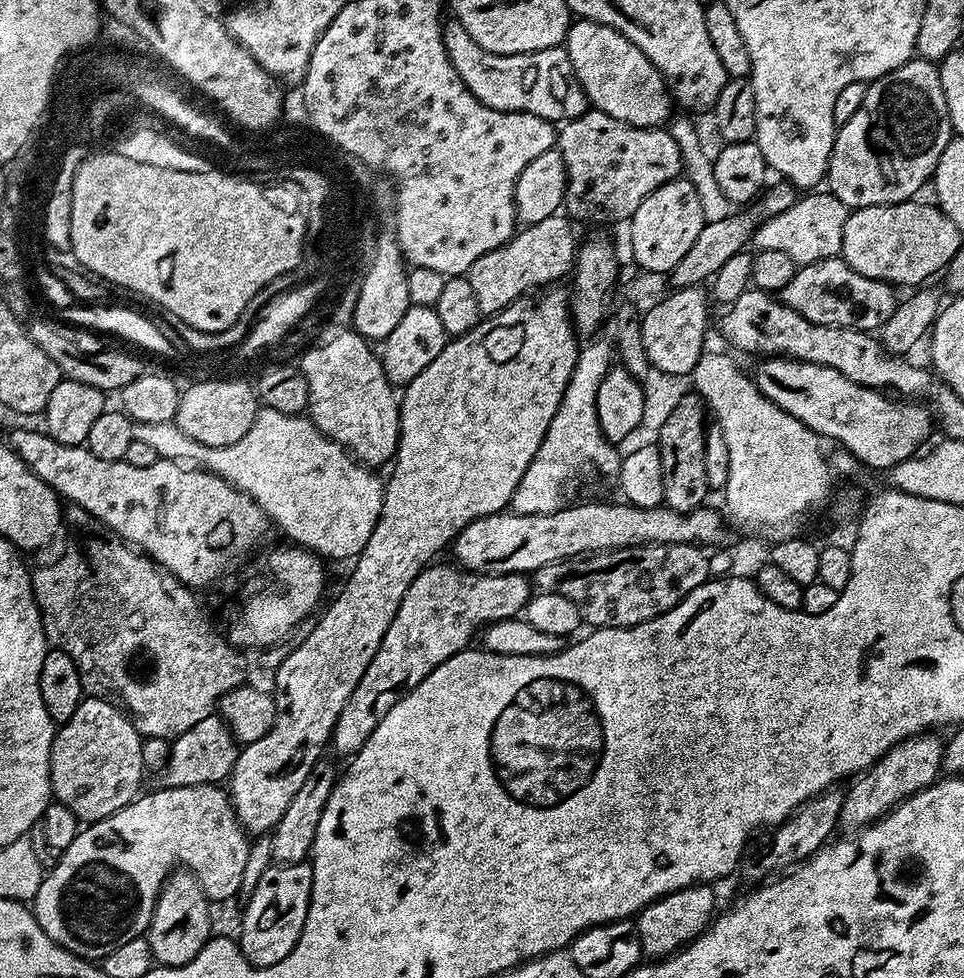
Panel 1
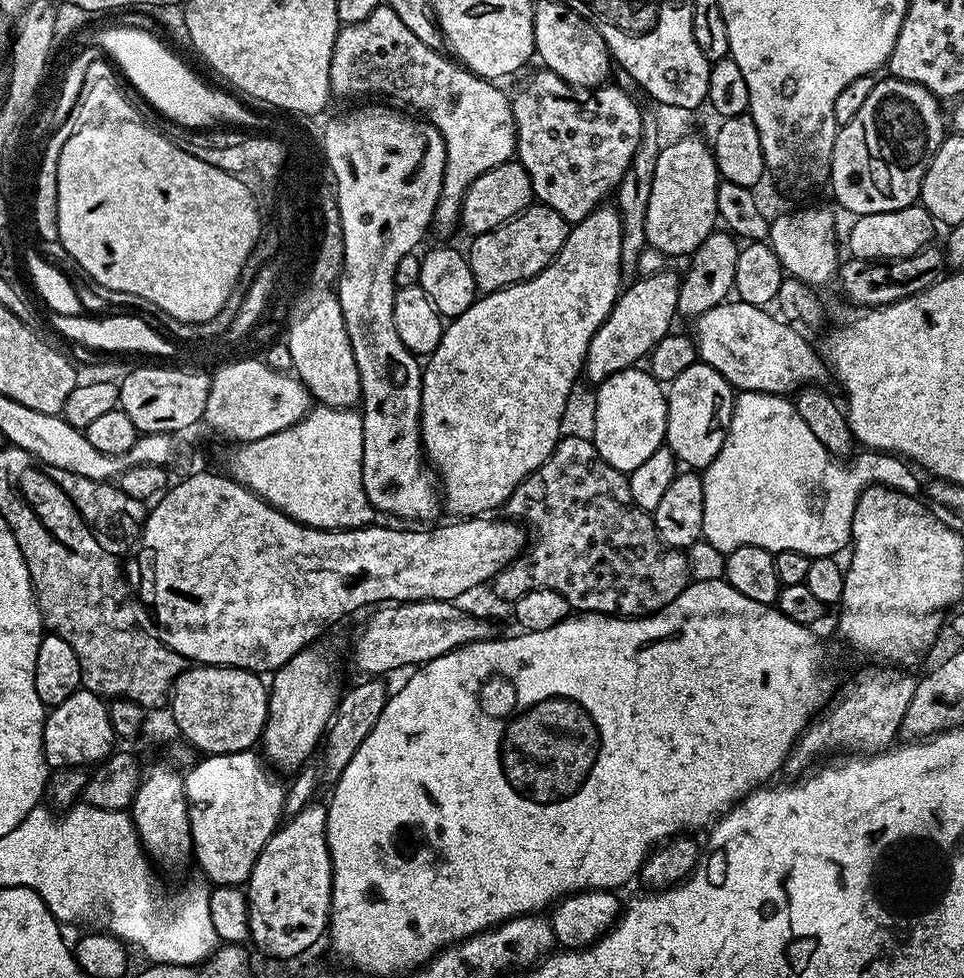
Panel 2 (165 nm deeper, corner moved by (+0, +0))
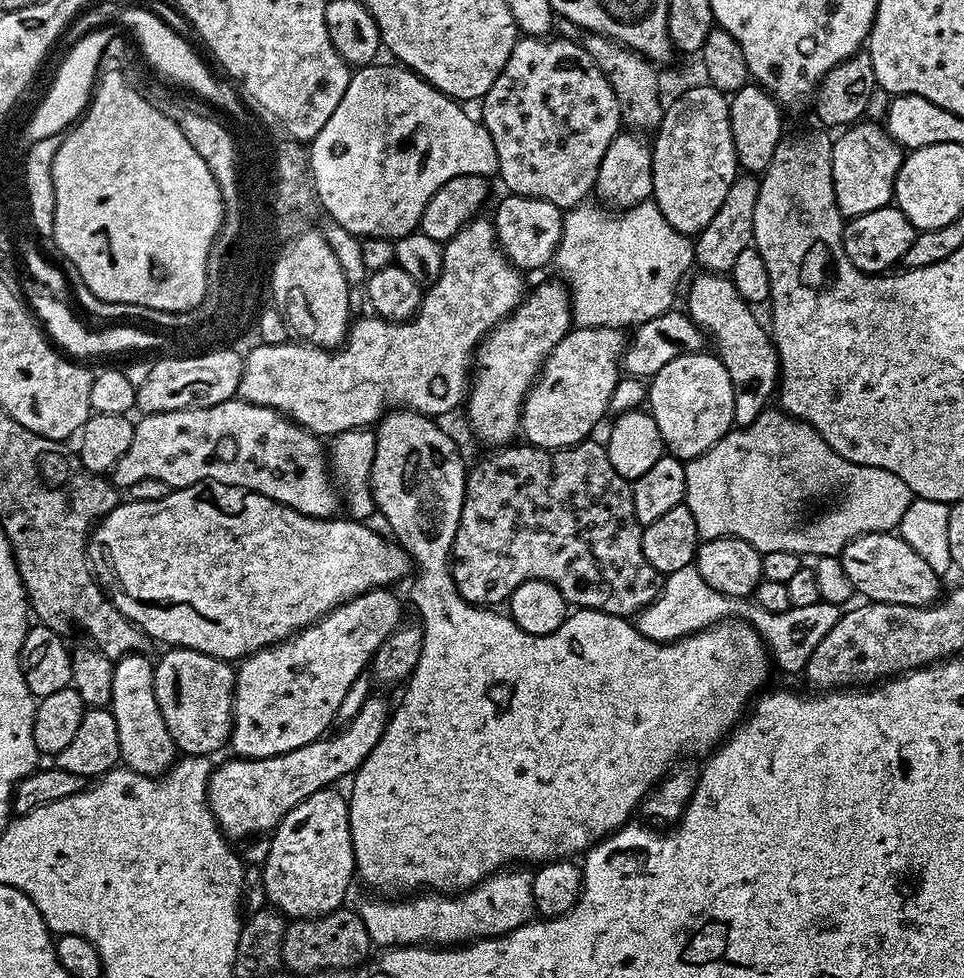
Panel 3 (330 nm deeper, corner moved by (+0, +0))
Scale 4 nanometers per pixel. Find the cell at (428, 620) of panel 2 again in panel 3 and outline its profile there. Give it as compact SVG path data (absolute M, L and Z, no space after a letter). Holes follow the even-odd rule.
M371 588L327 612L309 628L278 644L271 644L252 656L245 656L235 669L236 695L232 697L232 734L230 748L245 760L270 758L298 750L310 742L321 739L333 727L336 711L358 674L372 662L372 655L386 642L386 638L402 623L400 600L388 588Z

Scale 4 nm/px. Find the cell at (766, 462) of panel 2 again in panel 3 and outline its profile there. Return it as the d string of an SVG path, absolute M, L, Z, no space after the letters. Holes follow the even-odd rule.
M765 410L756 417L750 426L733 427L708 452L703 452L694 460L685 463L686 494L684 499L694 522L698 526L701 541L733 536L750 542L763 554L774 550L790 550L801 558L819 558L822 556L839 556L853 540L871 532L892 532L899 529L902 514L914 499L910 486L876 466L852 464L839 456L824 439L806 423L805 420L788 415L783 410ZM831 492L837 492L836 508L829 510L825 516L817 518L813 524L796 525L796 515L811 500L820 500Z

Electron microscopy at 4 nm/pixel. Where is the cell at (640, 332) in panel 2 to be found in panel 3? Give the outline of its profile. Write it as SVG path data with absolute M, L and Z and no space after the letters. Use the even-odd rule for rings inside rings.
M573 327L554 346L541 367L535 384L520 412L520 432L535 448L569 448L589 439L602 416L609 415L608 403L614 386L622 378L626 336L619 328Z

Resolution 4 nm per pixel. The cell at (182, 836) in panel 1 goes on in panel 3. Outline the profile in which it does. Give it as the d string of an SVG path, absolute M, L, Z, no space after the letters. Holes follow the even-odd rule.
M372 694L357 716L338 730L341 732L333 731L286 754L257 760L231 758L225 764L217 763L208 777L208 805L216 825L232 842L243 836L256 836L259 832L271 833L283 816L298 806L298 802L310 798L310 794L319 788L335 785L335 780L343 776L351 777L362 766L370 750L378 746L389 715L390 704L388 708L386 701Z

